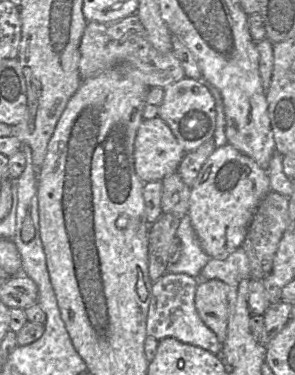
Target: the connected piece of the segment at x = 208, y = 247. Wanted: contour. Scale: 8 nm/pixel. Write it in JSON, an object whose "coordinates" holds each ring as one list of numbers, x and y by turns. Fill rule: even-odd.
{"coordinates":[[230,144,216,148,195,179,188,214,201,247,215,259,224,259,245,241,255,211,271,191,266,170]]}

